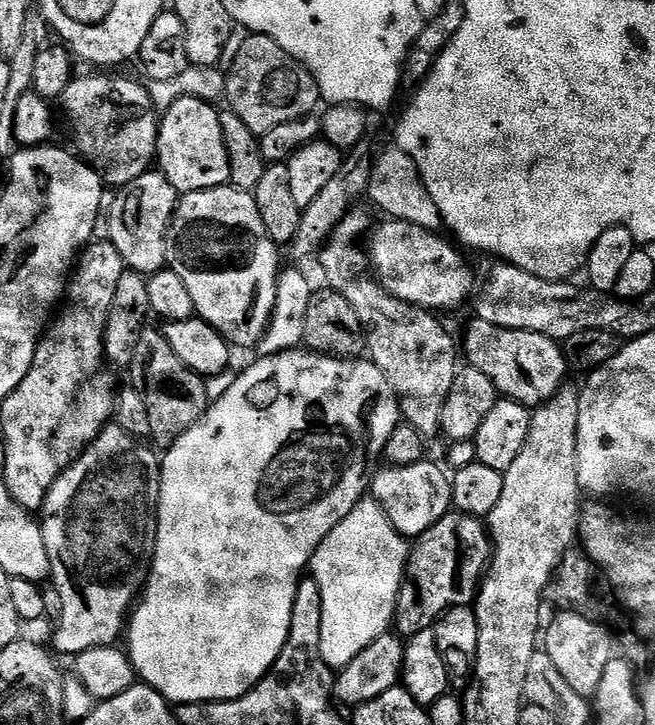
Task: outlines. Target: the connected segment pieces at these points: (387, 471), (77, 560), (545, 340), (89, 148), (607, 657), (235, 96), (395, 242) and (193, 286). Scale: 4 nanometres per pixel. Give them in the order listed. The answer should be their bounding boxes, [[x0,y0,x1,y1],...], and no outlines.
[[370,462,453,538],[40,422,161,658],[462,319,570,410],[62,76,160,190],[542,610,618,698],[227,34,321,136],[366,218,476,310],[164,186,282,349]]

